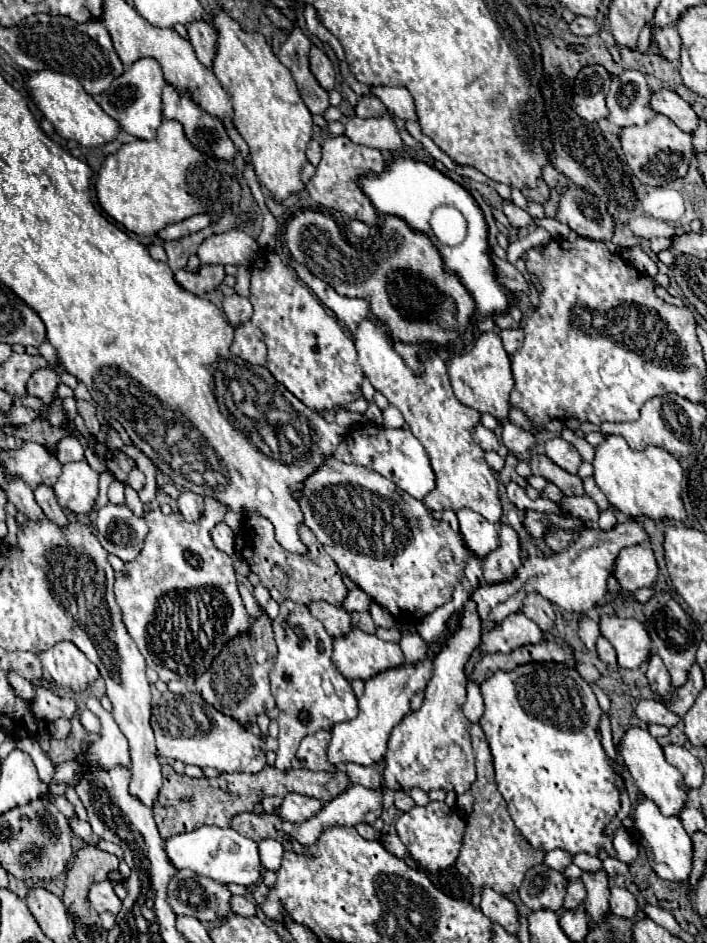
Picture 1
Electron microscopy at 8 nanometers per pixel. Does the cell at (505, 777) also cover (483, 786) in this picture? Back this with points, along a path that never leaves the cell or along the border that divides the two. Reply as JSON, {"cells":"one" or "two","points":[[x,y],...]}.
{"cells":"two","points":[[482,728],[485,736],[488,738],[493,755],[497,788],[505,799],[509,816],[513,820],[515,828],[519,831]]}

